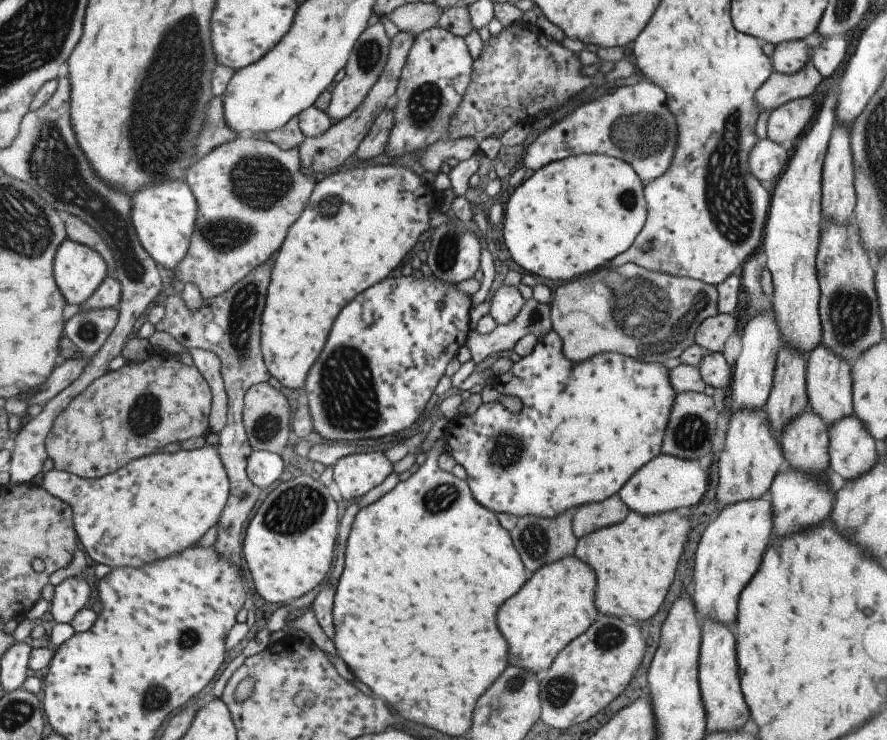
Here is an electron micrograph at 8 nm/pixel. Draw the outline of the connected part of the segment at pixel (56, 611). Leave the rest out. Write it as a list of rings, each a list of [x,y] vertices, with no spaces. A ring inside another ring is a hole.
[[[84,576],[63,579],[53,587],[49,602],[52,619],[65,625],[81,610],[89,600],[91,590]]]

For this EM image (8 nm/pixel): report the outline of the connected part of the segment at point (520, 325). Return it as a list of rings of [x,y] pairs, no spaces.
[[[531,297],[524,301],[519,312],[509,322],[496,325],[490,333],[469,331],[464,345],[476,365],[489,354],[512,350],[515,343],[526,334],[532,334],[538,339],[551,330],[550,308]]]

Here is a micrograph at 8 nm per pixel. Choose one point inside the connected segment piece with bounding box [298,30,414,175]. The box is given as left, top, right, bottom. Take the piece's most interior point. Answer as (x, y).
(325, 153)

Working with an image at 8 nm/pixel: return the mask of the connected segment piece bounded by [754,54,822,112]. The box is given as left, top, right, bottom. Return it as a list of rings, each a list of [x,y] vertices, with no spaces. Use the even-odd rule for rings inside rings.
[[[809,54],[806,63],[793,74],[772,71],[767,80],[754,92],[754,99],[760,112],[772,111],[786,102],[809,96],[821,79],[822,76],[815,70]]]

